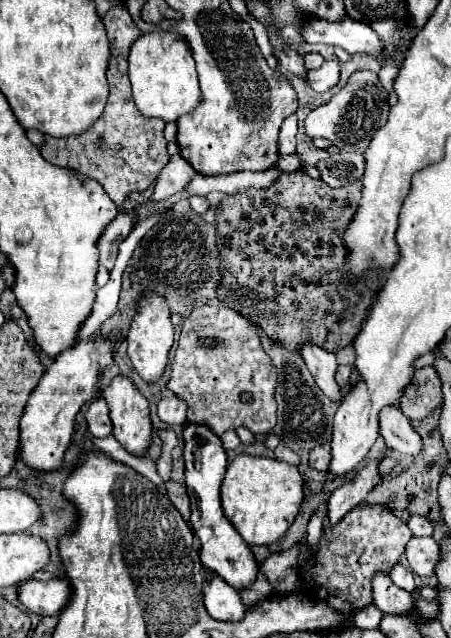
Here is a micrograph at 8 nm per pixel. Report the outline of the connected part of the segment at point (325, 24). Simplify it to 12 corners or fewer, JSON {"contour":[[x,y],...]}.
{"contour":[[309,16],[301,36],[309,44],[337,44],[367,52],[381,64],[379,36],[359,20]]}

